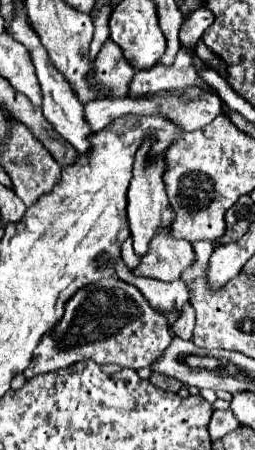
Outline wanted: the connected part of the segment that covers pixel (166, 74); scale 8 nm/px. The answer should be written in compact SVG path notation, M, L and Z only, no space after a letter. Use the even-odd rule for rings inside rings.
M181 47L177 53L177 59L171 67L159 67L159 63L147 71L137 71L129 85L129 95L149 95L157 91L173 91L173 89L185 89L185 87L197 87L207 93L215 93L211 85L207 85L195 65L191 51L187 47Z

